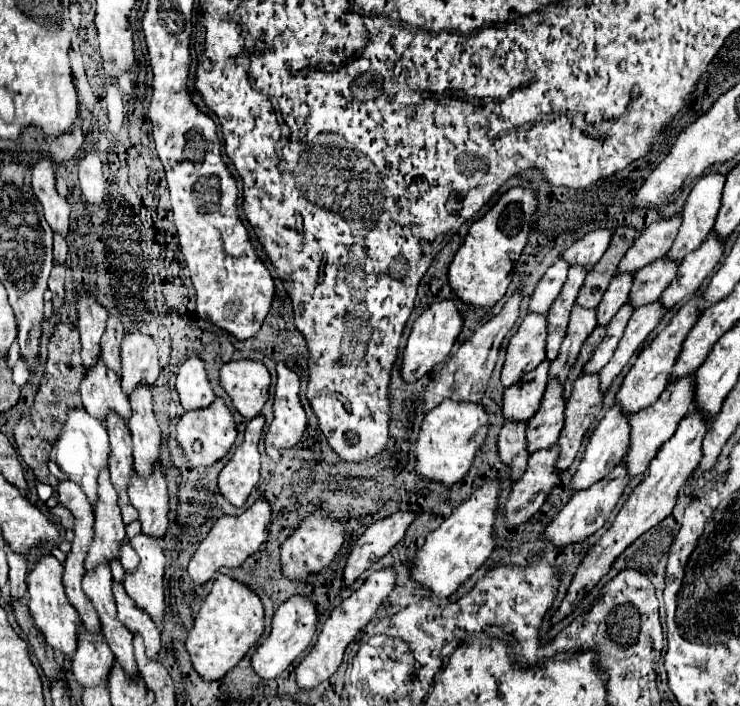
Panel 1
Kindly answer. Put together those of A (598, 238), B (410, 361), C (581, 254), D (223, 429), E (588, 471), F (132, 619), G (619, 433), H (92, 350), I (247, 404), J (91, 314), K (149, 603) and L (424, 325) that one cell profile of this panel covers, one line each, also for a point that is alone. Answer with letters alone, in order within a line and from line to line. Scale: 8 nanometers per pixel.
A C
B L
D
E G
F
H J
I
K

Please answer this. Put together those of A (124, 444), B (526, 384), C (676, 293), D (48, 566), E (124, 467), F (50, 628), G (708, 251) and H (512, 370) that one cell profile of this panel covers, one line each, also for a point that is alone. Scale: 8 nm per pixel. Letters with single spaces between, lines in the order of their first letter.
A E
B
C G
D F
H

